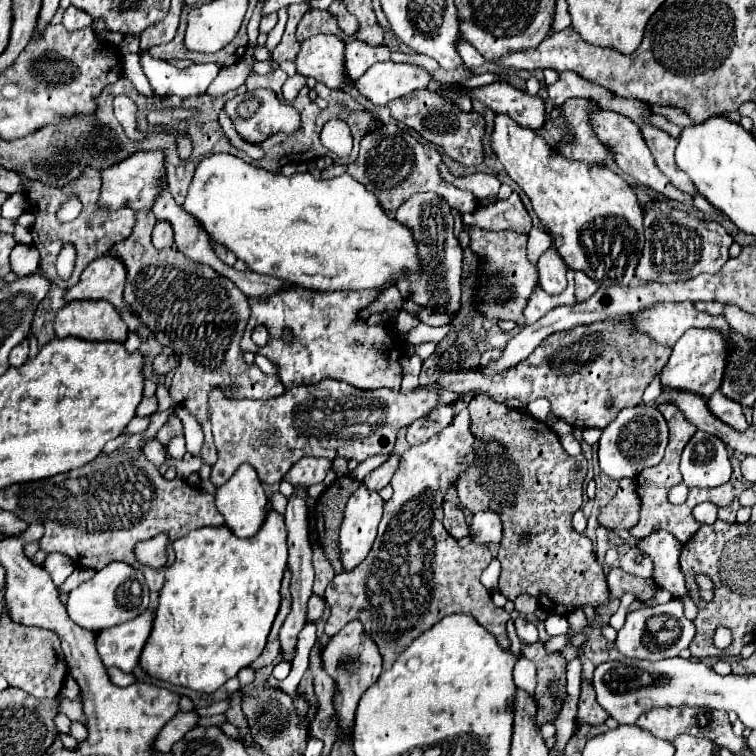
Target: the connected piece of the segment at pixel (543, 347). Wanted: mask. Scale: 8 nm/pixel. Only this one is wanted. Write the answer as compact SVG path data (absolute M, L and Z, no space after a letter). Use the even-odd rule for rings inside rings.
M622 316L620 320L612 318L550 334L526 360L500 374L490 376L478 370L460 370L444 374L436 386L456 394L480 390L496 402L516 398L522 404L530 404L544 396L550 400L554 416L566 420L570 426L604 430L622 408L642 402L646 386L666 366L670 352L670 348L658 346L646 334L638 332L630 316ZM608 400L612 402L610 406L606 406Z

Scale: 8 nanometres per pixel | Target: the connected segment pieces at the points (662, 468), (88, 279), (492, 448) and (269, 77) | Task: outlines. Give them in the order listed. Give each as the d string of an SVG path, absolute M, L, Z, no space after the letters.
M660 404L658 410L664 414L666 422L668 422L668 428L670 428L670 442L668 442L668 448L666 448L666 456L662 458L662 462L658 466L652 466L652 468L646 468L638 474L636 482L638 482L638 488L640 488L640 500L642 500L642 510L640 510L640 520L634 528L630 528L630 534L632 536L648 536L650 532L654 530L670 530L680 542L688 542L700 528L700 522L694 520L692 516L692 508L698 504L698 502L714 502L716 506L724 506L724 504L730 504L730 500L734 498L732 494L732 484L724 484L724 488L712 488L712 490L704 490L704 488L690 488L688 492L688 500L680 506L674 506L668 502L668 492L672 486L680 484L682 482L682 476L680 476L680 454L682 454L682 448L686 446L686 442L690 440L690 436L696 432L696 428L686 422L686 418L682 416L680 408L674 406L674 404Z
M102 256L86 266L80 282L66 292L66 300L108 300L118 310L130 312L134 318L136 310L124 300L126 286L126 266L118 256Z
M464 408L440 434L402 454L400 466L390 482L394 494L384 502L384 516L370 554L354 570L336 574L334 582L326 588L324 596L330 606L330 618L326 622L328 636L342 630L344 622L360 620L378 644L384 670L388 670L414 638L444 616L458 612L470 614L488 628L502 646L510 646L506 636L510 614L496 608L494 602L490 604L492 594L480 582L482 570L492 560L490 548L474 542L468 544L468 548L460 548L456 538L442 526L442 512L438 512L448 488L456 484L464 470L472 464L484 466L488 460L502 456L506 454L500 442L478 440L470 432L468 408Z
M278 68L278 70L274 70L274 72L266 74L266 76L262 76L262 88L274 90L276 96L280 98L280 96L282 96L282 84L286 82L286 78L288 78L286 72L282 72L282 70Z

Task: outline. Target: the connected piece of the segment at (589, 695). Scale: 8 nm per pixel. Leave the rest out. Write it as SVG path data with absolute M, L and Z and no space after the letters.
M582 678L582 694L578 702L578 720L586 724L602 724L608 718L608 712L596 702L596 692L590 680Z

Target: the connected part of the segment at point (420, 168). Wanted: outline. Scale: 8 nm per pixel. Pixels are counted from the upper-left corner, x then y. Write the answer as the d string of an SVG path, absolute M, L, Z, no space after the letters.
M384 124L362 138L360 154L352 164L332 164L326 170L322 170L322 178L334 178L340 174L354 176L358 182L362 182L370 192L378 196L382 208L386 208L388 214L394 214L402 206L402 202L406 202L412 194L418 192L434 192L462 214L474 212L476 198L470 192L458 190L454 184L444 180L440 174L440 164L442 164L442 156L436 148L422 146L416 138L400 130L396 124L388 124L388 126Z

